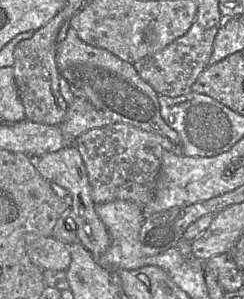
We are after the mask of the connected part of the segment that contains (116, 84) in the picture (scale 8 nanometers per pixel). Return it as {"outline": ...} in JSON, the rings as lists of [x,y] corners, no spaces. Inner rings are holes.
{"outline":[[[72,27],[57,46],[56,63],[60,75],[69,82],[75,97],[89,100],[113,123],[128,124],[167,137],[179,150],[178,133],[161,116],[159,94],[139,76],[133,64],[119,59],[103,48],[86,44]]]}

